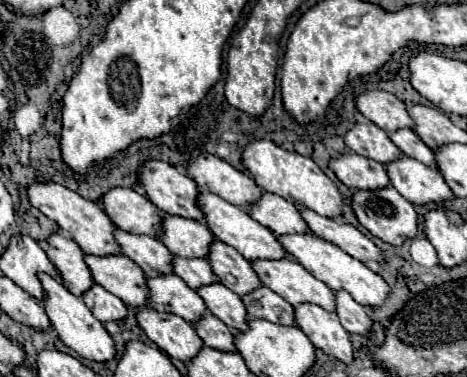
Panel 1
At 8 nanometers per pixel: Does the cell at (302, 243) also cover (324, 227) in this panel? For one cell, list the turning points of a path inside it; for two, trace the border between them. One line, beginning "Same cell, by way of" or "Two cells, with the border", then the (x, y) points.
Two cells, with the border (309, 231), (316, 234), (316, 236), (320, 236), (320, 238), (324, 238), (324, 240), (328, 240), (328, 242), (332, 242), (332, 244), (335, 244)

